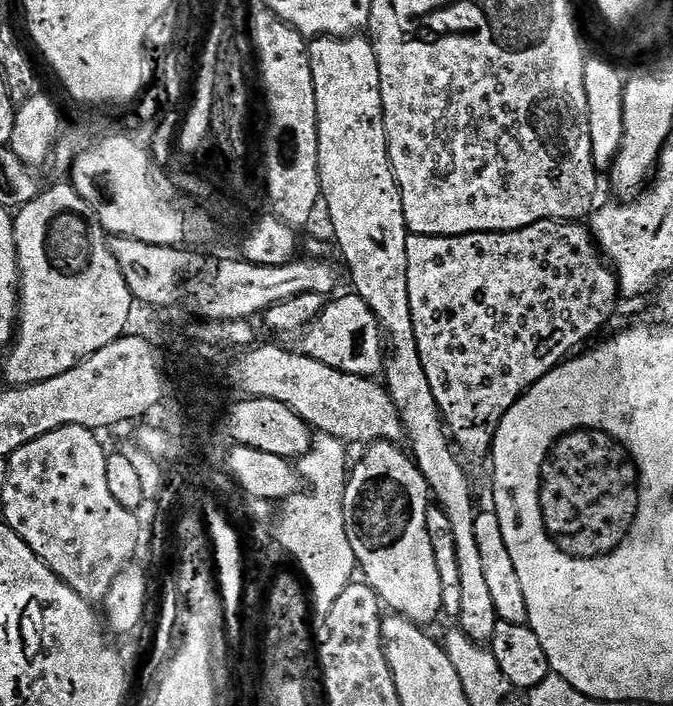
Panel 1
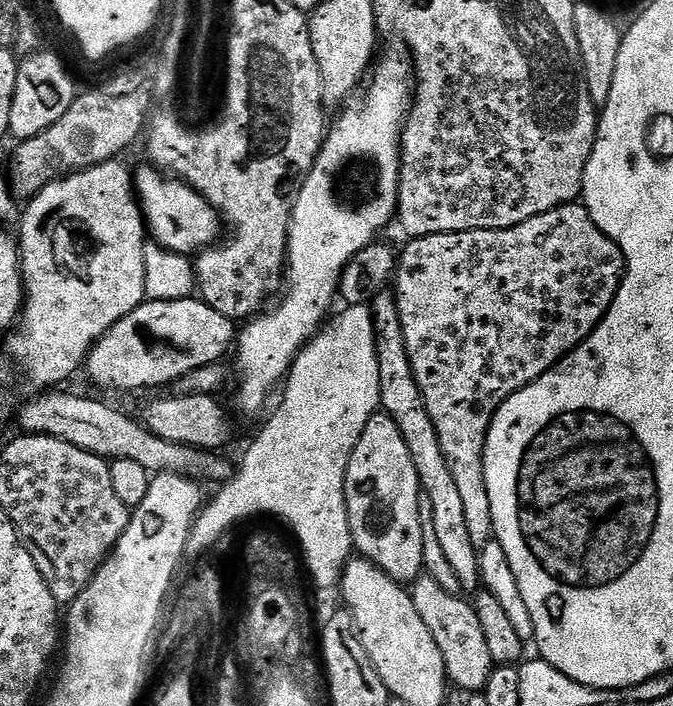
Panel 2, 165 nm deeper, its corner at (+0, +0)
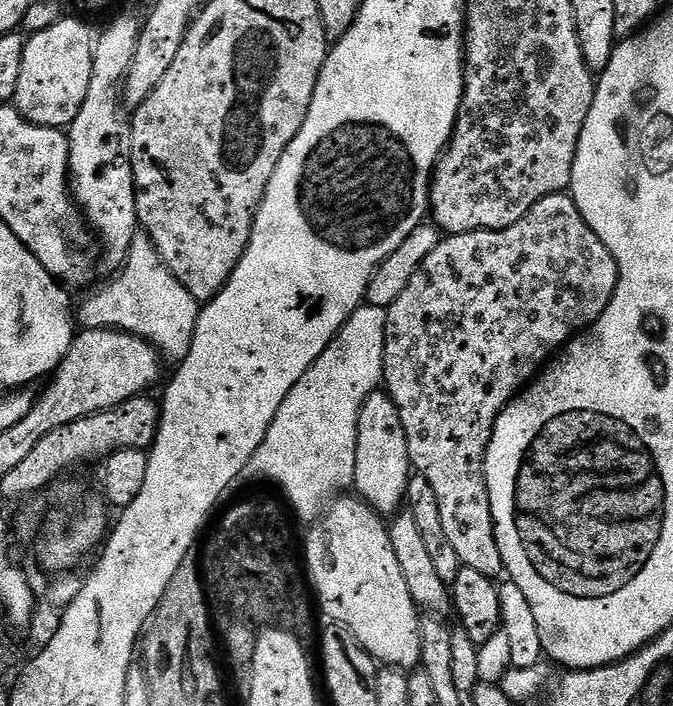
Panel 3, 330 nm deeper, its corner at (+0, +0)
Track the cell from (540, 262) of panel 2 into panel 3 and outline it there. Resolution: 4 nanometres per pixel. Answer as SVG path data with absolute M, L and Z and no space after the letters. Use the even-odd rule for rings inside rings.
M555 192L552 196L542 198L514 226L503 228L497 232L467 232L457 236L445 235L426 254L426 262L418 266L414 278L410 278L410 286L402 290L398 302L388 307L386 318L386 342L384 343L384 379L383 387L389 398L398 406L398 414L402 418L402 430L406 430L406 446L408 447L408 463L434 489L434 498L438 498L438 514L442 514L442 527L450 546L458 553L461 565L470 570L478 570L478 574L486 574L486 578L499 581L505 575L504 559L498 550L494 514L490 506L490 494L486 486L484 473L484 455L488 444L492 441L492 428L496 419L502 414L504 407L515 400L529 384L535 381L538 373L563 349L573 336L589 329L602 318L606 306L610 306L612 295L618 282L618 266L616 259L606 250L602 238L590 230L590 226L582 218L578 206L571 195Z

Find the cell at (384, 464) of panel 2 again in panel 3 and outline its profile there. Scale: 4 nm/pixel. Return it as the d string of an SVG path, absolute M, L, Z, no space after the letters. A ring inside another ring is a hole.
M377 390L370 394L370 398L366 398L358 418L356 465L352 479L355 495L371 506L377 514L392 511L395 513L405 503L409 479L406 430L402 430L398 406L394 406L387 391Z

